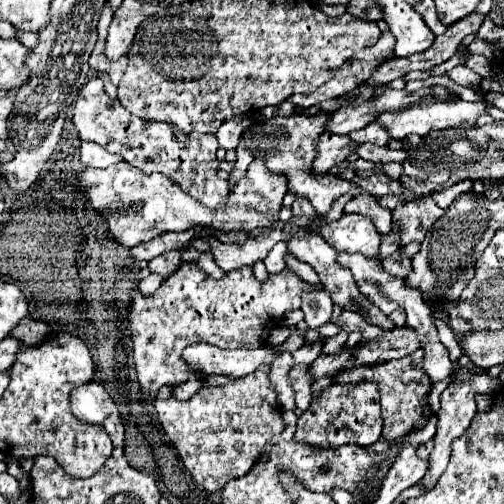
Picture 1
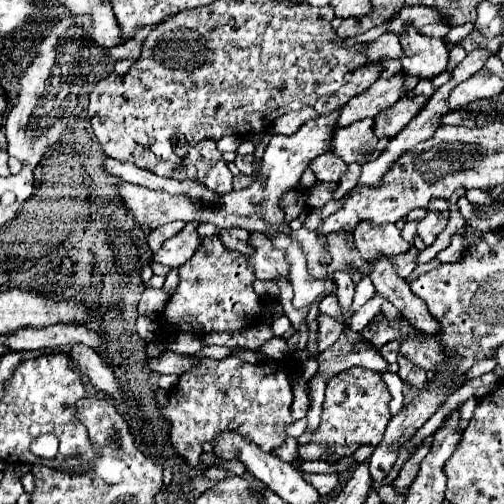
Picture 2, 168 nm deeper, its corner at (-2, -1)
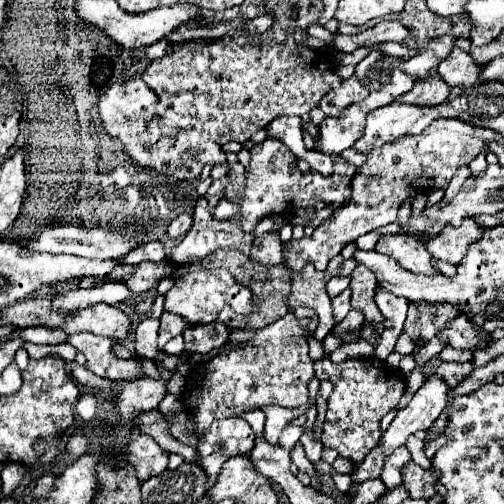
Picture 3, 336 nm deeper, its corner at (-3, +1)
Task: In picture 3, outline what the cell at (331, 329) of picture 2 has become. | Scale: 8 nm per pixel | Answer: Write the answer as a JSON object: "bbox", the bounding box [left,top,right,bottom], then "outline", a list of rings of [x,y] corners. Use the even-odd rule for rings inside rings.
{"bbox":[332,289,350,323],"outline":[[[350,289],[342,291],[338,297],[332,299],[332,309],[334,309],[334,321],[340,323],[350,311]]]}

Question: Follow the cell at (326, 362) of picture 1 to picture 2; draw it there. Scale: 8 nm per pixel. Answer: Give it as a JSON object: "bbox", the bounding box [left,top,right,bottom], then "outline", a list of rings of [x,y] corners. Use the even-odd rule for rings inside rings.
{"bbox":[379,339,399,363],"outline":[[[399,339],[397,341],[391,341],[391,343],[387,343],[387,345],[383,345],[381,349],[379,349],[379,353],[381,353],[381,357],[383,359],[387,359],[389,363],[395,363],[397,361],[397,357],[399,357]]]}

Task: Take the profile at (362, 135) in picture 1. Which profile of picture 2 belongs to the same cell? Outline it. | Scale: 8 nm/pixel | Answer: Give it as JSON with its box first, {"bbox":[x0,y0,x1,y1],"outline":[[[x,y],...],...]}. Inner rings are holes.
{"bbox":[375,95,429,137],"outline":[[[415,95],[415,97],[403,97],[403,103],[395,103],[381,111],[375,117],[375,131],[377,137],[395,137],[425,105],[429,97]]]}

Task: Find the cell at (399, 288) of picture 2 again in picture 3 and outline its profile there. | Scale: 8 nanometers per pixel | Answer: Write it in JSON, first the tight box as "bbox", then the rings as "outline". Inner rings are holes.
{"bbox":[438,317,486,349],"outline":[[[456,317],[452,321],[448,321],[440,331],[438,337],[446,343],[452,345],[456,349],[474,349],[486,343],[486,339],[478,337],[478,329],[472,325],[472,321],[468,317]]]}

